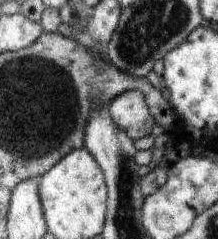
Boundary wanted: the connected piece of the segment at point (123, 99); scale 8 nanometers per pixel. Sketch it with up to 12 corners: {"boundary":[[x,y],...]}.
{"boundary":[[140,90],[116,96],[108,114],[132,141],[156,125]]}

